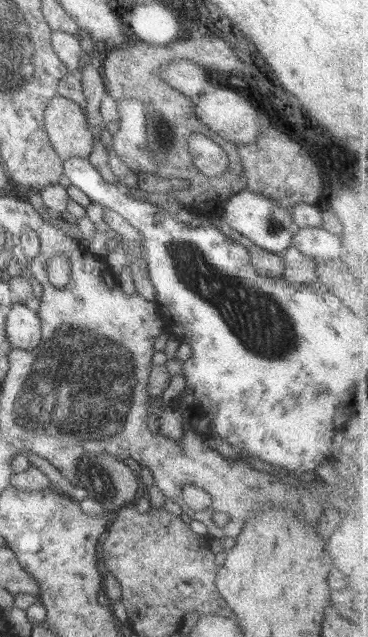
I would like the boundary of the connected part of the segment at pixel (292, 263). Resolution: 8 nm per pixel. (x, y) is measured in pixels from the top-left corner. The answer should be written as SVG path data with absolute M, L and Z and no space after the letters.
M293 246L283 252L282 257L285 267L283 278L292 283L317 285L317 262L313 258L305 256Z

